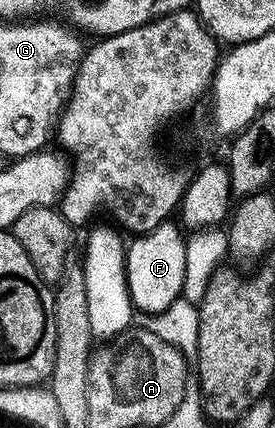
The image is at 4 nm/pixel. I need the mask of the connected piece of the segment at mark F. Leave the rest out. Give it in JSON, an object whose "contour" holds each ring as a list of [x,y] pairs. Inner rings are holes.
{"contour":[[[166,221],[154,231],[138,234],[133,239],[134,243],[130,242],[127,247],[125,276],[129,282],[129,295],[133,298],[134,308],[145,315],[157,315],[163,309],[167,309],[167,305],[171,305],[182,294],[186,240],[183,235],[181,237],[182,228],[177,225],[172,227],[171,224],[172,222]]]}

